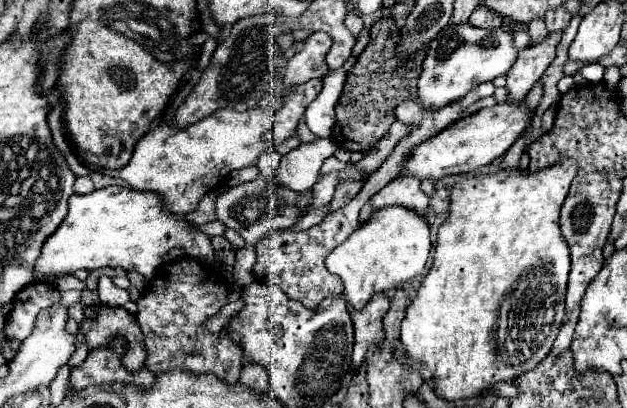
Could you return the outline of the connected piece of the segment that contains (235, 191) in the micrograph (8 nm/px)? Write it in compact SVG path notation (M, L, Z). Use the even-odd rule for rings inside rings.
M273 148L267 149L264 155L258 159L258 179L252 183L244 183L238 187L230 187L220 191L216 197L216 219L224 223L230 229L236 229L244 241L246 241L246 251L252 251L254 245L260 241L262 235L274 229L286 229L292 227L300 215L296 203L302 197L302 193L292 191L288 187L276 187L272 185L272 175L276 173L282 155Z

